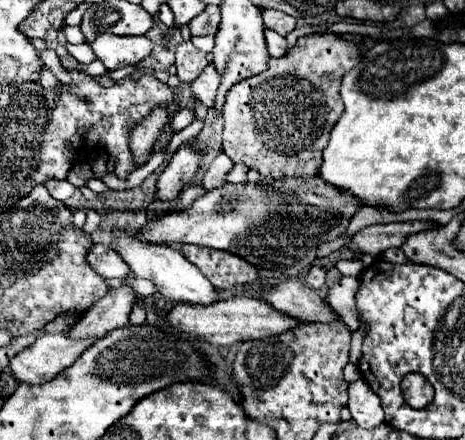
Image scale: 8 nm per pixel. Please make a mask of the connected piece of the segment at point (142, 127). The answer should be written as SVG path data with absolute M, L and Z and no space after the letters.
M155 108L153 116L149 116L149 120L137 124L137 128L133 128L133 136L131 140L131 148L133 154L137 156L137 164L145 164L149 160L149 148L153 148L153 140L157 140L161 128L165 126L165 118L167 112Z

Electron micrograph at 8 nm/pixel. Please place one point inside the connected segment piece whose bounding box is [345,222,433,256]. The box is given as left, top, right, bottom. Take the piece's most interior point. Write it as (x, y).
(374, 239)

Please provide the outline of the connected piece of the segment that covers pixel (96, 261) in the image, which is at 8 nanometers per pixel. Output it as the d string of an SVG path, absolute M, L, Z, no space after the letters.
M93 244L87 258L89 258L89 264L95 268L95 272L99 272L105 280L107 278L125 280L129 274L129 266L117 256L117 252L113 252L103 244Z

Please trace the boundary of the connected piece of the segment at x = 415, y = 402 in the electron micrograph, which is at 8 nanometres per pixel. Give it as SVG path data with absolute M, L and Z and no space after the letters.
M413 372L413 374L405 374L403 380L401 380L401 390L403 390L403 398L409 406L413 408L427 408L431 402L433 402L433 386L429 384L429 380L419 374L419 372Z

